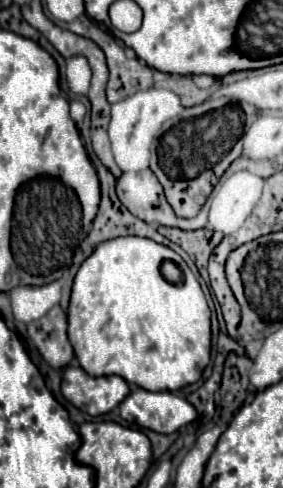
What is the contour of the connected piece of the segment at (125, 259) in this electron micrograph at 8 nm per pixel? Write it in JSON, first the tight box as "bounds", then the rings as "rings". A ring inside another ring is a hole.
{"bounds":[67,238,211,392],"rings":[[[113,238],[111,242],[101,242],[99,246],[95,246],[93,254],[79,266],[75,274],[67,316],[67,334],[75,350],[75,358],[91,376],[115,374],[145,390],[173,392],[197,382],[209,362],[211,312],[205,294],[181,256],[163,244],[151,242],[149,238]],[[163,260],[173,260],[179,266],[183,274],[183,280],[179,284],[167,282],[163,278]]]}

